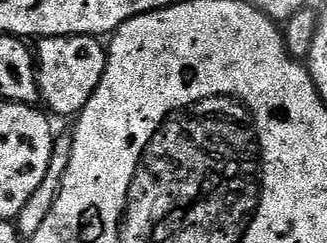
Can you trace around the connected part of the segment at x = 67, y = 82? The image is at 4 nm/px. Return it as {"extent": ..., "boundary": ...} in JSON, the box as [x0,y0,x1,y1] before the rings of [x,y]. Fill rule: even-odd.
{"extent":[33,36,107,117],"boundary":[[[54,36],[39,40],[37,46],[39,49],[36,47],[33,55],[42,103],[59,116],[78,117],[105,74],[107,48],[104,41],[93,36]]]}

